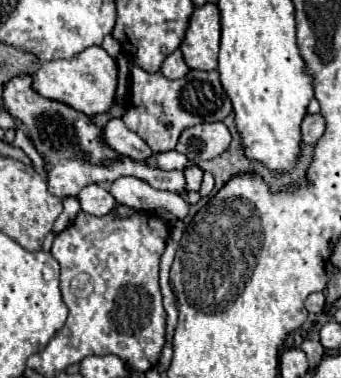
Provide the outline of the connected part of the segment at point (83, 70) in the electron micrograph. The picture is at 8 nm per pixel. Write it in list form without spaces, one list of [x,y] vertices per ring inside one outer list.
[[[87,47],[73,59],[45,61],[33,73],[33,87],[39,95],[55,101],[63,101],[73,109],[93,117],[107,113],[115,103],[117,93],[117,63],[103,47]]]

